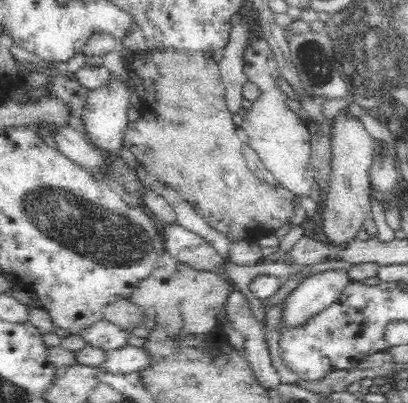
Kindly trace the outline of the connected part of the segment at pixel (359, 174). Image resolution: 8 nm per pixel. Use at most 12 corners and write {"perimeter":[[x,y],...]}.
{"perimeter":[[333,118],[320,210],[329,243],[356,238],[371,210],[374,139]]}

